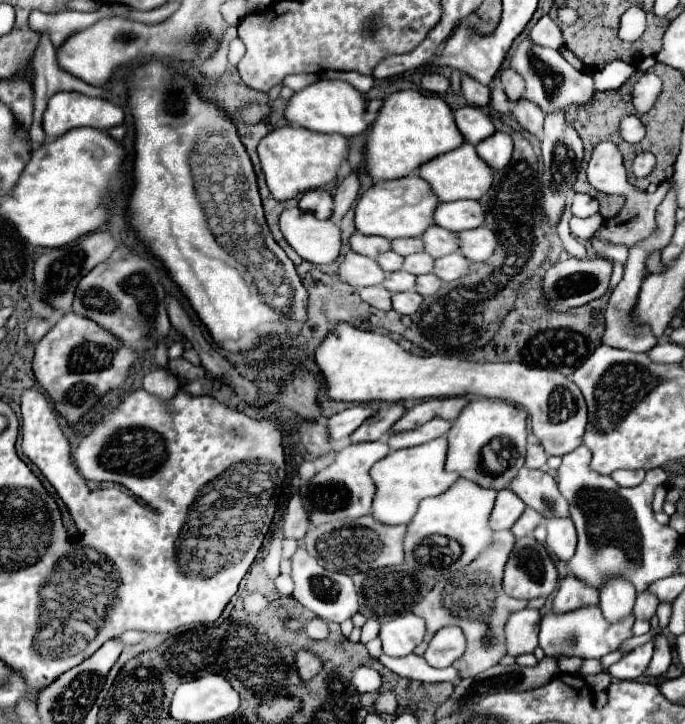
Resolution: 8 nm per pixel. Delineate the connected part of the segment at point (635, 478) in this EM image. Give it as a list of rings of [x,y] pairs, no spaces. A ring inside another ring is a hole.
[[[613,471],[611,477],[613,481],[617,481],[617,485],[635,487],[645,479],[645,471]]]

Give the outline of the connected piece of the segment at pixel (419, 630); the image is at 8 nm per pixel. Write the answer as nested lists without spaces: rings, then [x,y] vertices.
[[[413,613],[395,617],[381,625],[379,639],[385,655],[407,655],[411,653],[425,635],[425,621]]]

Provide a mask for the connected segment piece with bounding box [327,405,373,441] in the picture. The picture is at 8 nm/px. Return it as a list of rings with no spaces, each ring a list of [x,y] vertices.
[[[351,407],[345,409],[341,413],[335,413],[333,417],[327,419],[327,435],[331,441],[339,441],[339,439],[347,439],[369,415],[373,413],[371,407]]]

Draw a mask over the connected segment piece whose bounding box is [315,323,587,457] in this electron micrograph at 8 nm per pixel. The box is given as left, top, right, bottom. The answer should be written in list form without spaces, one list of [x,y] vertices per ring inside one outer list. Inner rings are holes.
[[[339,323],[315,353],[325,393],[333,401],[377,403],[401,399],[431,399],[473,395],[503,399],[523,407],[531,417],[531,431],[547,455],[565,455],[583,445],[587,405],[579,387],[553,369],[533,369],[521,363],[477,363],[445,355],[415,355],[399,347],[391,337],[361,331]]]

